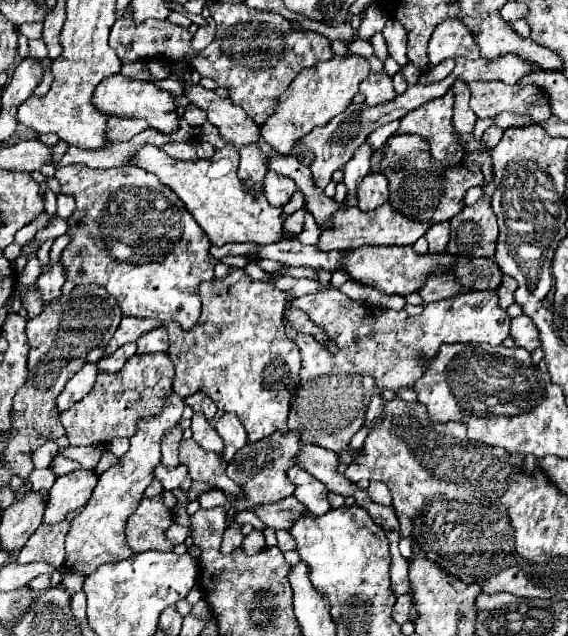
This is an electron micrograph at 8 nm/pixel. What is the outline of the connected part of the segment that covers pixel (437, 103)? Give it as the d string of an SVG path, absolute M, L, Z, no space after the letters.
M452 92L438 100L430 100L430 104L422 104L422 108L408 112L396 130L396 134L418 134L428 140L430 156L446 168L464 164L464 148L452 126L452 104Z

